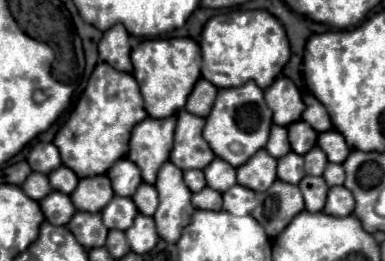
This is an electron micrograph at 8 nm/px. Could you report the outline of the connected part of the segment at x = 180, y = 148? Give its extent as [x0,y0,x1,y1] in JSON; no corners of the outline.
[170,110,216,170]

